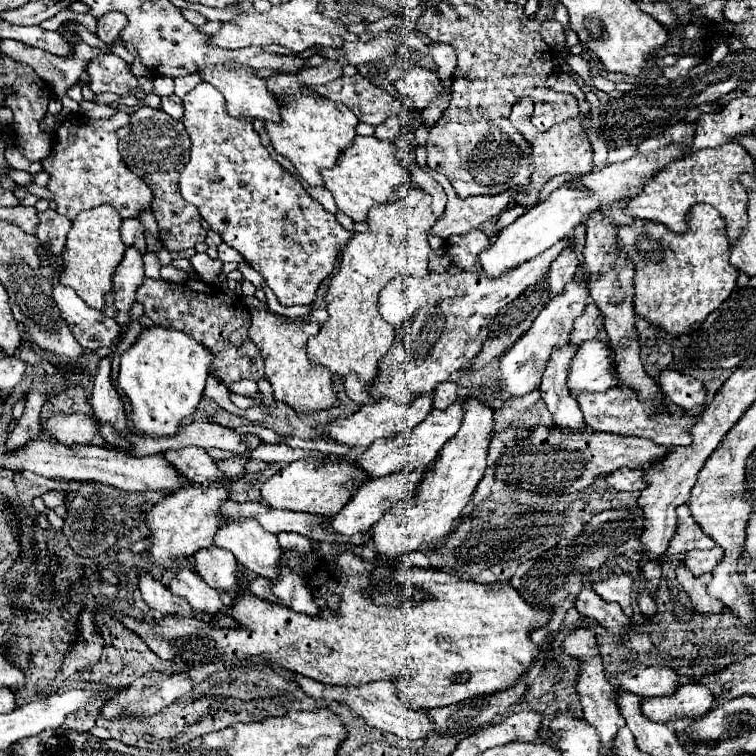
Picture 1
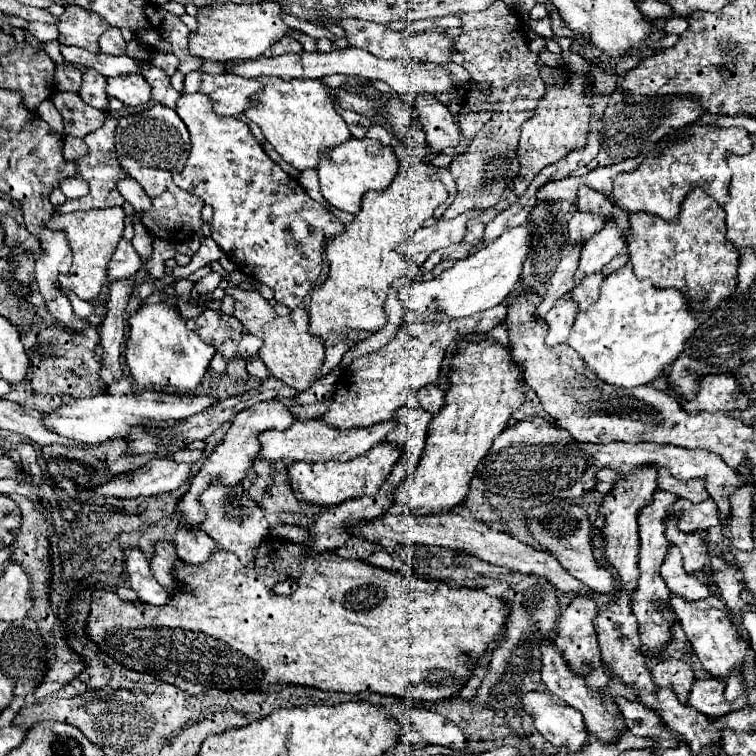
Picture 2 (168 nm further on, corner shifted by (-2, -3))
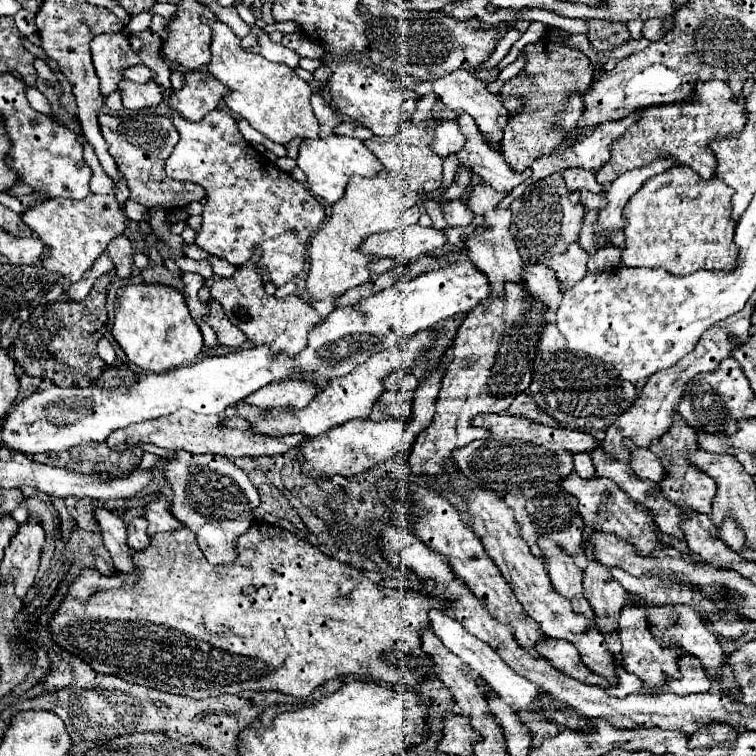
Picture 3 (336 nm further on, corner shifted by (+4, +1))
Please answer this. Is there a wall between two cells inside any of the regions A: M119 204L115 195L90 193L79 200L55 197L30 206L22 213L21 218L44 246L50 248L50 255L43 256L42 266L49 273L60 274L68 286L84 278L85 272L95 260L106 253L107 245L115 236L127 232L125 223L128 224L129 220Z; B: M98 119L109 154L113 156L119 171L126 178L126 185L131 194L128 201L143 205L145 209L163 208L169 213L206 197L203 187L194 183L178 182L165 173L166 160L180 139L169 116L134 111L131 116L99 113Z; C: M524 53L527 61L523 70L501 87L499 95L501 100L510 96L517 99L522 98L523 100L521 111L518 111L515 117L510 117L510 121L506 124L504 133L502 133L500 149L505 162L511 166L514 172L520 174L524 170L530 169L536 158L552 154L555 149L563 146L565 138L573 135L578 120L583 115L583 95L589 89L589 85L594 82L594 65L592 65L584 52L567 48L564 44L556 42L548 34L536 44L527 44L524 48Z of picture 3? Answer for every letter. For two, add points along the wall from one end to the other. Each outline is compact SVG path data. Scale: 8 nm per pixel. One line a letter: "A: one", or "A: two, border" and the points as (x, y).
A: one
B: one
C: one

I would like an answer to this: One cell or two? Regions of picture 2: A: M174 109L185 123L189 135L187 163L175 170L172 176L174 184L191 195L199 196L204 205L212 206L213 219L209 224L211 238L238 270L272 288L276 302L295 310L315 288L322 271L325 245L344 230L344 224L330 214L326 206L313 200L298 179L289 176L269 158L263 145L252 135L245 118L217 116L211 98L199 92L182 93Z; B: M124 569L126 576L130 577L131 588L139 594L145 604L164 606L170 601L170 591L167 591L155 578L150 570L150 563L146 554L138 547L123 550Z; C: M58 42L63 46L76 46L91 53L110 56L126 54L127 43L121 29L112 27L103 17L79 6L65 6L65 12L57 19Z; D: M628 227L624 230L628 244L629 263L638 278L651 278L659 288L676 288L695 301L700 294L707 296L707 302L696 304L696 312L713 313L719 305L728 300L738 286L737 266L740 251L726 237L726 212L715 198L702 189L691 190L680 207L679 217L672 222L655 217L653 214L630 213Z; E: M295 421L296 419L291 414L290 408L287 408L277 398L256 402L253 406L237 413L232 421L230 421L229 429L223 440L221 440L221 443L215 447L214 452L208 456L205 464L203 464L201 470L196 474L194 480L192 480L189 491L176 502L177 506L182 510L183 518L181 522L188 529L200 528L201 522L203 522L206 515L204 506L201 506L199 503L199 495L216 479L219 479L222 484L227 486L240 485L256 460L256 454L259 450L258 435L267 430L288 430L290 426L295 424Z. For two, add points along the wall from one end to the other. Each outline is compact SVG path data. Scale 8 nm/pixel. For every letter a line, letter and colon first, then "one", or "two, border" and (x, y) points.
A: one
B: one
C: two, border (111, 27), (98, 38), (100, 52)
D: one
E: one

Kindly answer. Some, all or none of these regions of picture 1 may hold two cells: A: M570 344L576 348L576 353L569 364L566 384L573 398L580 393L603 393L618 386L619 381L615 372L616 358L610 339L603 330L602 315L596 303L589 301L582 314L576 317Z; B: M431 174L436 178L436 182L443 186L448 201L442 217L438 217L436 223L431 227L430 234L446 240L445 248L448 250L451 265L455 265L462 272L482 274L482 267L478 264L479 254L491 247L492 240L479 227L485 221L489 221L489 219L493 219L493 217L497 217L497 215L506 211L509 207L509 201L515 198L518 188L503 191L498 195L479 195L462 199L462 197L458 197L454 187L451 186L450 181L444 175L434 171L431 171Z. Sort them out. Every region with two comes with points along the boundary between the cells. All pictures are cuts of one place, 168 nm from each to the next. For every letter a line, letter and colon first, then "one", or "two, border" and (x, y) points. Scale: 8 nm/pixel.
A: two, border (576, 348), (587, 339), (599, 339), (612, 351)
B: two, border (478, 229), (473, 228), (462, 234), (454, 234), (446, 240)

